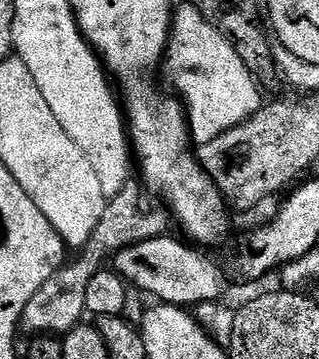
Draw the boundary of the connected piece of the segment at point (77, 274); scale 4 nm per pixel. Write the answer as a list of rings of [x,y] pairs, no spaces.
[[[130,182],[123,190],[119,190],[119,194],[108,197],[103,216],[99,218],[99,224],[95,226],[84,248],[74,255],[77,257],[74,260],[72,257],[62,264],[55,274],[51,274],[51,278],[47,278],[47,282],[43,282],[43,286],[39,286],[39,290],[35,290],[35,295],[31,298],[31,302],[27,302],[21,315],[19,328],[22,333],[29,332],[30,337],[64,337],[66,332],[70,332],[72,328],[78,327],[84,321],[81,319],[86,319],[85,291],[91,278],[95,278],[95,274],[102,271],[104,264],[101,263],[104,260],[105,263],[112,261],[119,248],[147,242],[151,238],[166,235],[170,231],[169,209],[148,188],[136,183]]]

